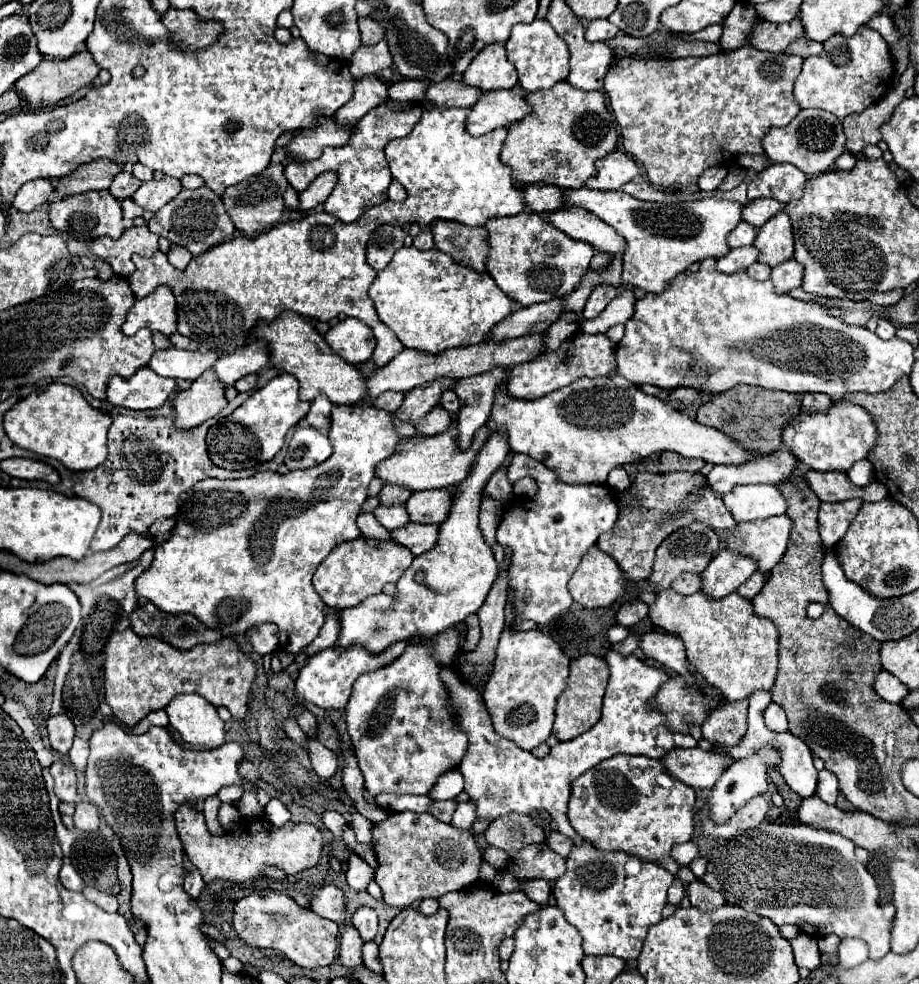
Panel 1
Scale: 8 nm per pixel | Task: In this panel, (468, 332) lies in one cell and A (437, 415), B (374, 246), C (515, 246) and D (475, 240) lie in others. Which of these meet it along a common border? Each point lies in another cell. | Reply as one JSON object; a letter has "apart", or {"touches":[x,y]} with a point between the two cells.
{"A":"apart","B":{"touches":[391,259]},"C":{"touches":[502,289]},"D":{"touches":[457,261]}}

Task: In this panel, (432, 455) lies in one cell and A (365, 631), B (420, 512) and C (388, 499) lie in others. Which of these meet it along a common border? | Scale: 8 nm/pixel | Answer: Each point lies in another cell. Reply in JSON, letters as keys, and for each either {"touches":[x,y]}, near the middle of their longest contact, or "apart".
{"A":{"touches":[477,455]},"B":{"touches":[431,489]},"C":{"touches":[400,486]}}

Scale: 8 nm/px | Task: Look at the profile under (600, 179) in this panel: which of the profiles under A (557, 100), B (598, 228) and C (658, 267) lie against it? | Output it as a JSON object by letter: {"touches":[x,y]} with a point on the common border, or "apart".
{"A":{"touches":[594,164]},"B":"apart","C":{"touches":[600,189]}}

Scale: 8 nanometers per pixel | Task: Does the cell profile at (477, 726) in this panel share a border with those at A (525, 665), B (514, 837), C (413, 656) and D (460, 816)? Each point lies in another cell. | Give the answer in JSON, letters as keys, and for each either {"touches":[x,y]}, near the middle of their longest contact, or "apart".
{"A":{"touches":[495,729]},"B":{"touches":[521,813]},"C":{"touches":[454,715]},"D":{"touches":[475,807]}}

